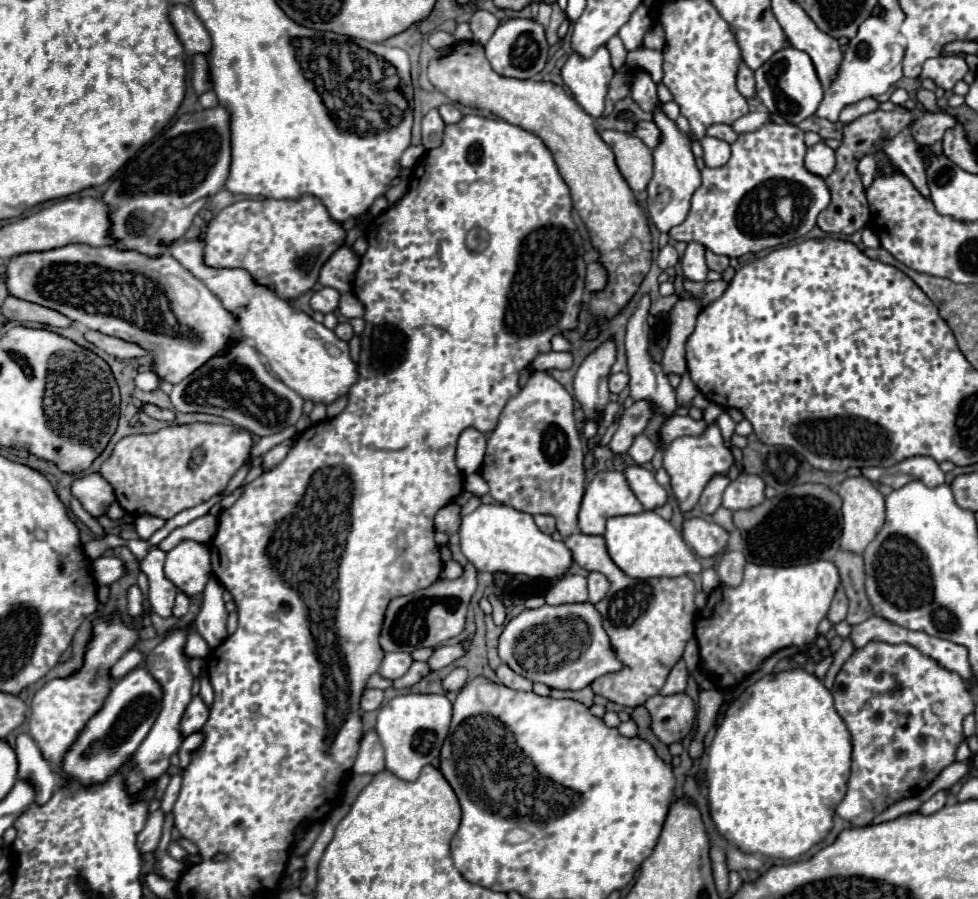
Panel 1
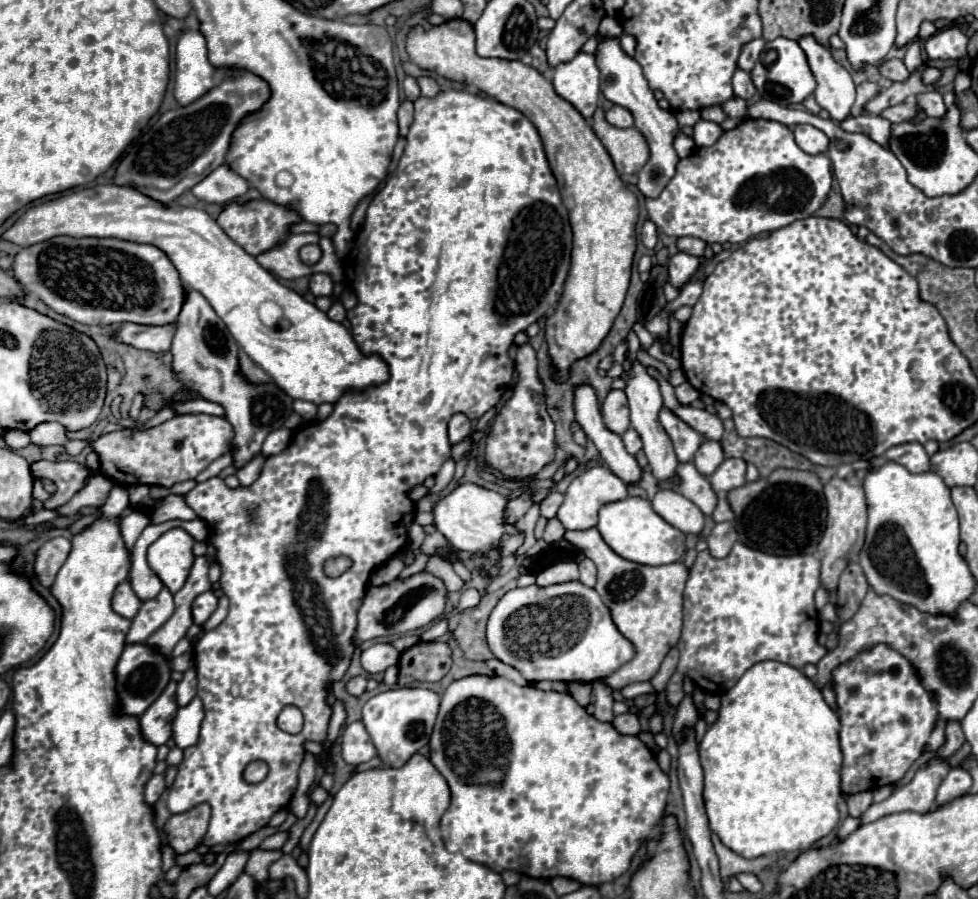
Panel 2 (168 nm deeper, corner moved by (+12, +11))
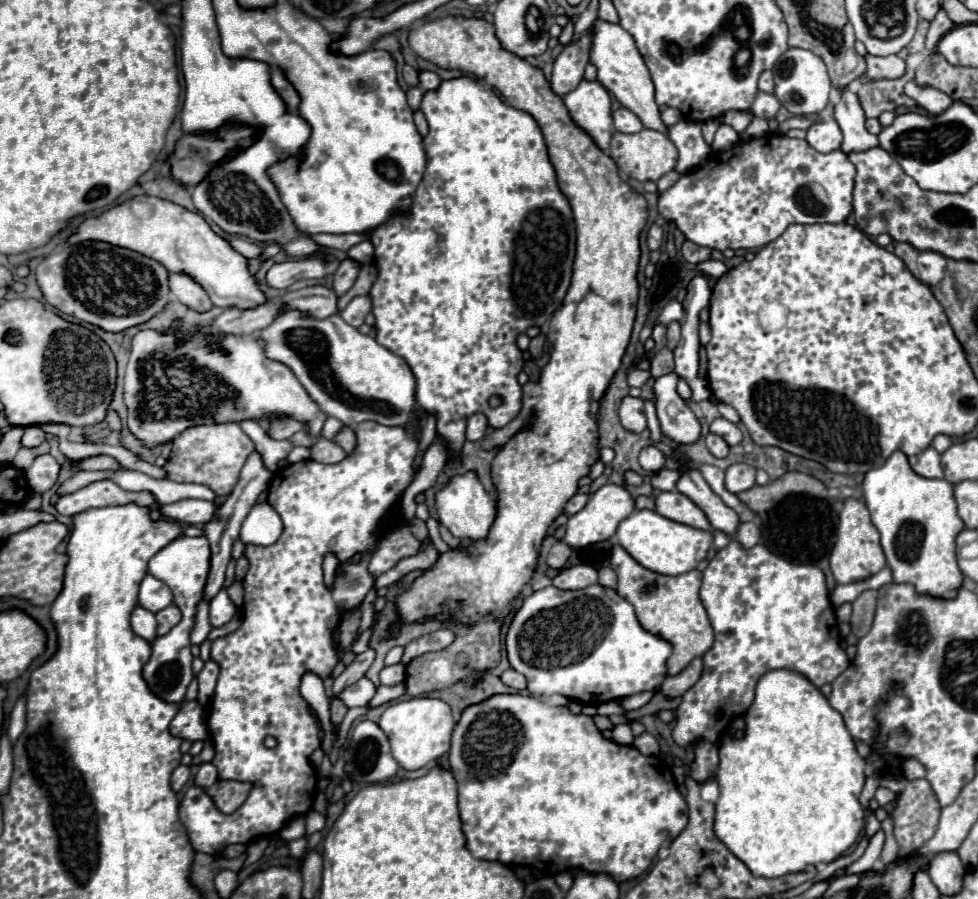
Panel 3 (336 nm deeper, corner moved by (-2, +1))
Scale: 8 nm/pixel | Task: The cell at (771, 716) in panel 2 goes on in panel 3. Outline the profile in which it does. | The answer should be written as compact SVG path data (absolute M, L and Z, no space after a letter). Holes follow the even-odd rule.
M786 669L768 671L758 681L756 699L754 699L752 707L746 711L746 735L742 739L724 739L724 743L720 747L720 765L718 765L718 773L716 773L716 781L720 785L720 799L716 803L714 833L736 857L740 857L740 861L744 861L744 865L748 865L748 869L752 871L754 877L774 879L774 877L782 877L788 873L800 873L810 865L830 863L836 857L844 855L856 843L856 839L860 837L860 831L864 829L864 807L860 805L860 799L858 799L862 793L864 781L866 781L864 767L866 767L866 761L858 755L854 739L848 733L840 713L834 707L830 707L828 699L820 693L820 689L814 687L800 673L786 671Z

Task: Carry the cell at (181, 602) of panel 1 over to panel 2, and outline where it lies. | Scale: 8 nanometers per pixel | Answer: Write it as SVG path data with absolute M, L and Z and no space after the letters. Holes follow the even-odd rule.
M164 587L158 597L144 601L138 615L132 619L132 627L126 635L126 643L144 643L160 625L168 621L174 613L174 597L168 587Z

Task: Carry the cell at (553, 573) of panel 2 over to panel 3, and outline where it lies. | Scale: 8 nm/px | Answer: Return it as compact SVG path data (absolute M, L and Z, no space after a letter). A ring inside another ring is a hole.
M574 565L568 569L562 569L552 583L558 589L584 589L588 585L598 583L598 571L592 565Z

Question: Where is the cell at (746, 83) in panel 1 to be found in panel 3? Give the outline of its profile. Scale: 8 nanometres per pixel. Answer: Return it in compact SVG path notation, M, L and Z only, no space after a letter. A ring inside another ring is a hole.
M758 93L754 105L752 105L752 113L756 117L762 117L762 119L774 119L778 109L780 109L780 101L774 97L774 95L768 95L768 93Z

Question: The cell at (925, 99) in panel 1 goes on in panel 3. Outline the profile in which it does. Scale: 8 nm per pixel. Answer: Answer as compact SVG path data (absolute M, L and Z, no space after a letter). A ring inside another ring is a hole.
M866 53L866 77L888 77L888 79L896 79L904 75L906 63L898 57L898 55L886 55L886 57L878 57L878 55L868 55Z

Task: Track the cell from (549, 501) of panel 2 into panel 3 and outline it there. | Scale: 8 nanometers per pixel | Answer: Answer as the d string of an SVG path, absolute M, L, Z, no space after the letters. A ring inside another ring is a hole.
M576 493L568 503L566 503L566 513L568 515L574 515L574 513L578 513L584 505L586 505L586 501L588 501L588 495L584 495L584 493Z

